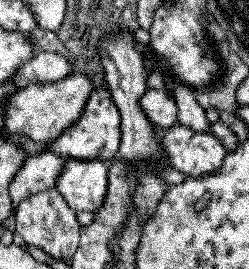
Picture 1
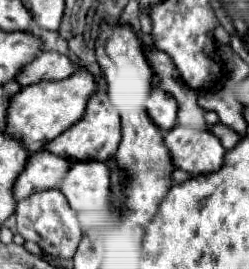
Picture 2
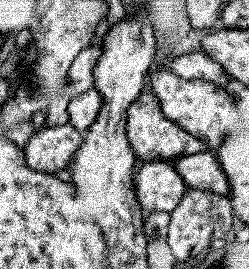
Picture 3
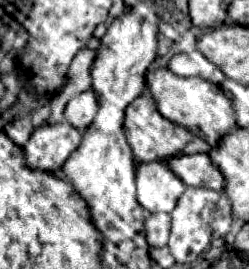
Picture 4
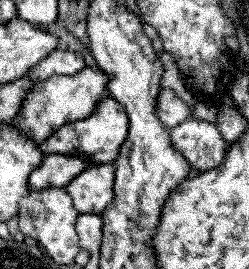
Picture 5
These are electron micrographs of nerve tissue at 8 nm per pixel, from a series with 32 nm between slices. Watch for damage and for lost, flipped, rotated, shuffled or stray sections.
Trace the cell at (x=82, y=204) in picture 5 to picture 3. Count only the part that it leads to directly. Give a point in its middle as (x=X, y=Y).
(x=159, y=187)

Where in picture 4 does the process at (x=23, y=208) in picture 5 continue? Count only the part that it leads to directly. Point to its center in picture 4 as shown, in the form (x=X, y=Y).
(x=202, y=215)

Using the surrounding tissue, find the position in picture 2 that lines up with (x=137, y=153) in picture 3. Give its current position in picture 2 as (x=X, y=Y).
(x=111, y=153)

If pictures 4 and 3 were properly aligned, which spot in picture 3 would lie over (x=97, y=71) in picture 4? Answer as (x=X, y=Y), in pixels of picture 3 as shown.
(x=97, y=71)

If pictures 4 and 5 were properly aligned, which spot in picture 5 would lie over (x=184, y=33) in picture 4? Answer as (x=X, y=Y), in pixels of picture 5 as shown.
(x=64, y=33)

